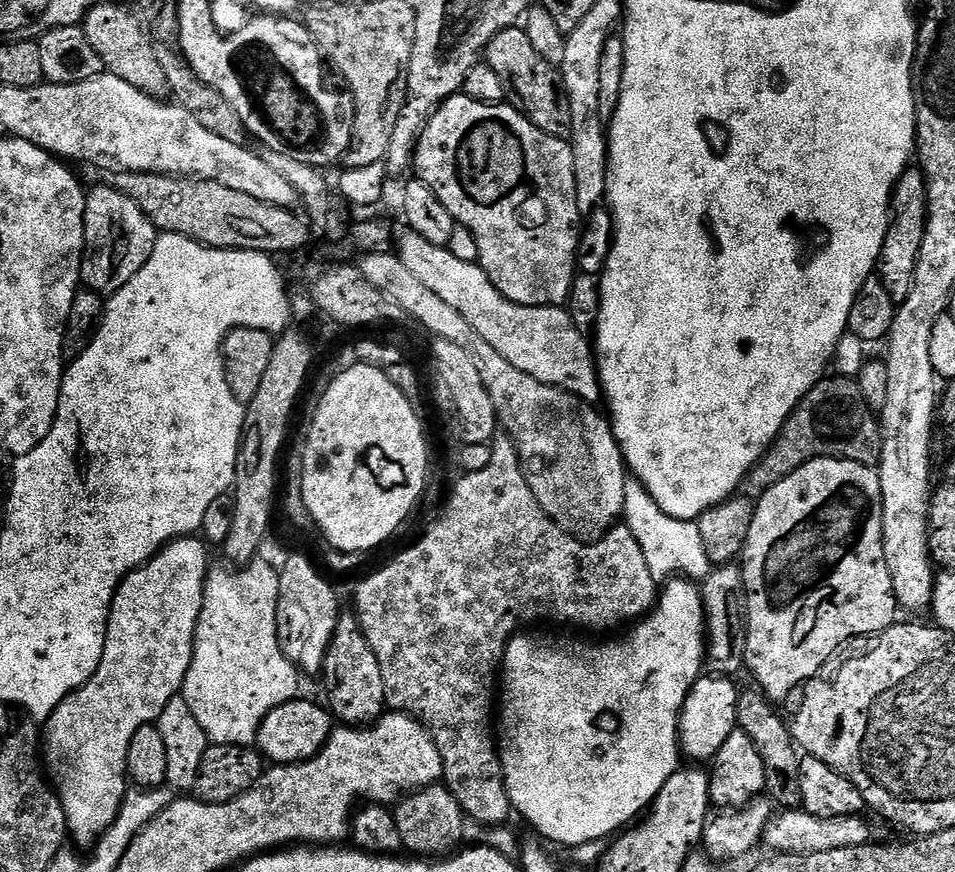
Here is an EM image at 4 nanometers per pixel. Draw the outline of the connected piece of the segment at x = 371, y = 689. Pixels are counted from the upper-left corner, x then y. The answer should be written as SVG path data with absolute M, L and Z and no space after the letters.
M341 615L328 657L324 660L322 676L328 679L327 707L341 725L371 726L385 715L388 691L382 678L382 666L378 666L378 658L355 615Z

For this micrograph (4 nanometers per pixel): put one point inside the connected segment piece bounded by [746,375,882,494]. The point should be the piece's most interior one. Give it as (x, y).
(833, 421)

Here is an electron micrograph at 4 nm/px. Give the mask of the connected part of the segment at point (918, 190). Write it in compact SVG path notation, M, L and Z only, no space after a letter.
M910 166L896 184L896 194L892 197L892 219L878 265L878 279L884 283L897 305L906 302L910 286L914 286L914 270L918 266L918 254L922 250L922 238L927 225L928 181L919 167Z

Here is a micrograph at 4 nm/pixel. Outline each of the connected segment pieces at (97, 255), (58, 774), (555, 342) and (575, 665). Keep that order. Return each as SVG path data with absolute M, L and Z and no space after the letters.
M111 183L100 184L96 189L89 191L84 197L86 210L84 211L84 261L80 271L80 279L85 289L98 292L101 294L111 294L122 290L146 262L154 254L154 246L158 229L152 223L151 218L145 214L138 206L136 200L132 200L126 194L122 194Z
M195 535L182 536L178 540L166 545L157 556L153 556L148 563L142 565L141 568L135 568L130 575L125 576L120 584L119 590L116 591L116 597L112 600L112 612L108 615L108 633L106 634L106 646L102 654L102 662L98 666L98 670L88 683L76 691L70 693L61 704L54 709L51 716L46 721L46 727L42 732L42 752L46 757L46 772L50 777L51 783L58 789L58 795L64 813L68 819L68 835L74 841L77 840L81 844L79 847L84 850L91 849L104 831L108 829L113 822L120 817L120 807L124 801L124 795L128 793L130 787L130 777L128 774L128 755L130 754L130 742L134 742L134 734L138 734L138 730L147 724L156 724L160 715L165 710L168 703L172 699L181 695L184 687L184 679L190 670L190 662L192 661L192 651L196 645L196 631L202 614L202 606L204 605L204 584L208 581L210 571L210 563L208 564L208 548L209 545L203 539L197 538Z
M404 230L401 236L399 233L398 255L428 289L442 298L442 302L454 306L454 310L466 318L469 329L494 346L506 362L538 378L538 382L573 392L587 404L595 405L596 399L601 399L600 373L593 345L563 307L527 308L510 302L493 286L479 263L462 262L462 258L454 258L447 246L426 242L422 234L411 230Z
M687 578L669 579L659 593L654 611L628 631L623 633L625 636L621 640L608 638L605 639L608 640L605 644L583 644L580 640L551 640L548 636L524 636L525 634L513 636L508 644L502 665L502 691L498 696L498 751L513 809L518 816L520 812L522 819L529 820L536 827L537 834L545 836L540 837L545 841L553 840L559 846L575 846L615 837L621 830L627 829L641 813L652 807L662 786L666 786L668 779L678 771L681 763L679 760L682 760L680 711L684 709L686 698L700 679L706 664L706 623L701 589Z

